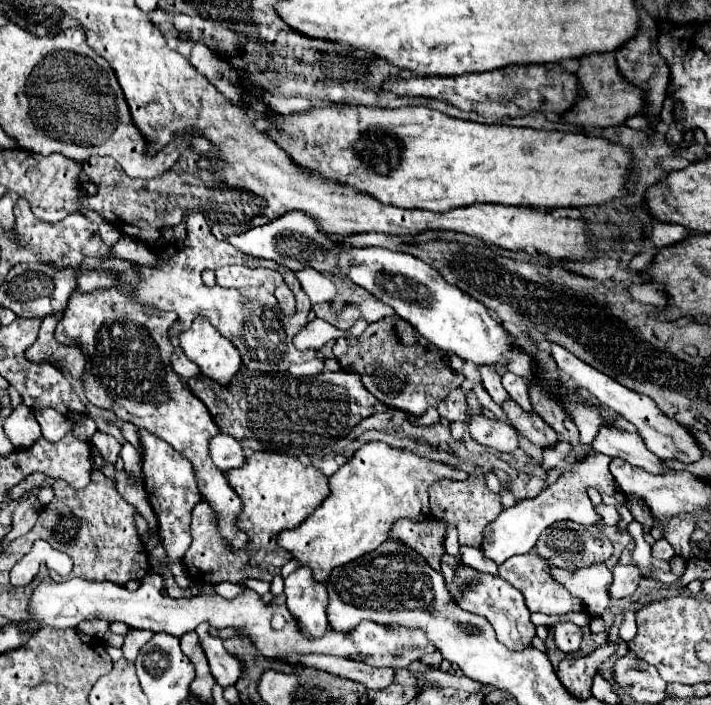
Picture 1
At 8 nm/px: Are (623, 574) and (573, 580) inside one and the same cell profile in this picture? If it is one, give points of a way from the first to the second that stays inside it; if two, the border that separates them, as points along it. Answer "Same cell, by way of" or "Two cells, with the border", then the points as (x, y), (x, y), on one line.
Two cells, with the border (612, 570), (613, 584), (610, 584), (609, 593), (614, 600)

